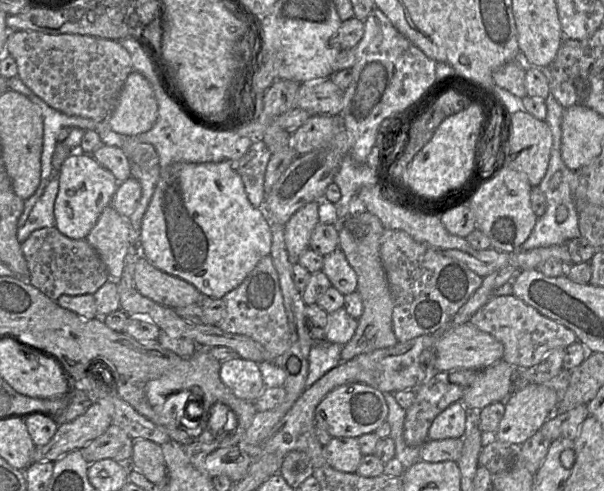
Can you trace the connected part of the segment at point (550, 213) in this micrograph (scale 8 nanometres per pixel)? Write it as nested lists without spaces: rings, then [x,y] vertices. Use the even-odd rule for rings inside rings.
[[[550,93],[545,100],[547,106],[547,122],[552,133],[552,147],[548,169],[542,181],[538,185],[546,198],[545,213],[537,218],[536,224],[529,237],[522,243],[521,250],[530,250],[538,247],[566,244],[573,238],[581,236],[578,227],[578,212],[571,192],[571,181],[575,171],[570,170],[561,158],[561,124],[564,107]]]

